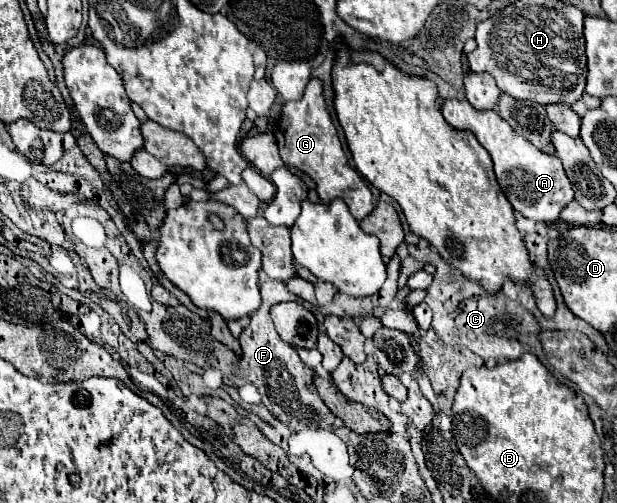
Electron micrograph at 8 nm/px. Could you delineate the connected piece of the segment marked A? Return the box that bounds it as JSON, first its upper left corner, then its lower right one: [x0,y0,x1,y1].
[443,100,573,222]

